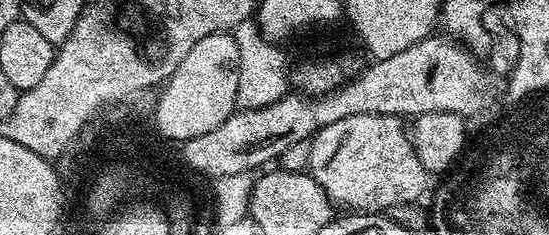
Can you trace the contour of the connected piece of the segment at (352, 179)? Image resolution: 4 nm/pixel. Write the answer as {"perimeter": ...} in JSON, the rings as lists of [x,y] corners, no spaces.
{"perimeter":[[[348,115],[348,119],[328,123],[309,142],[310,176],[320,183],[331,202],[347,205],[350,211],[374,215],[395,205],[421,202],[428,174],[416,155],[407,126],[402,125],[403,118],[392,115]]]}

